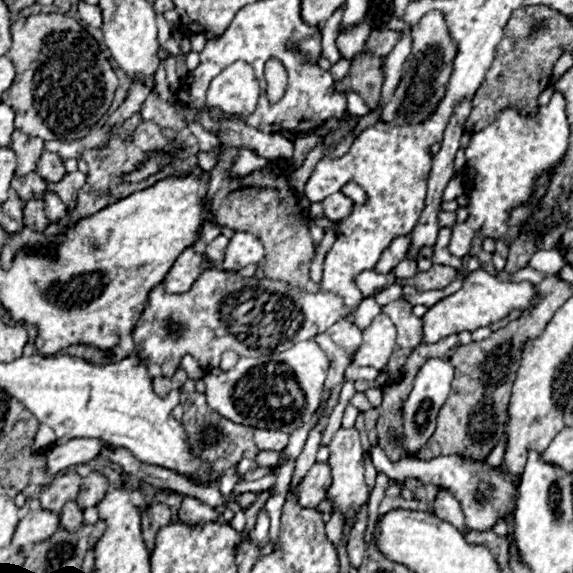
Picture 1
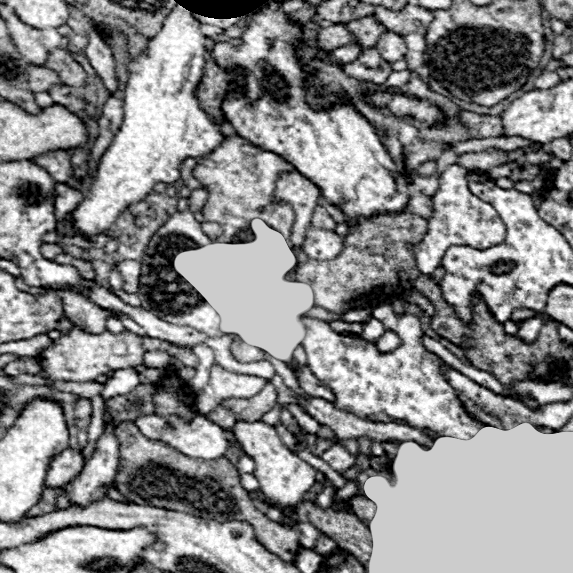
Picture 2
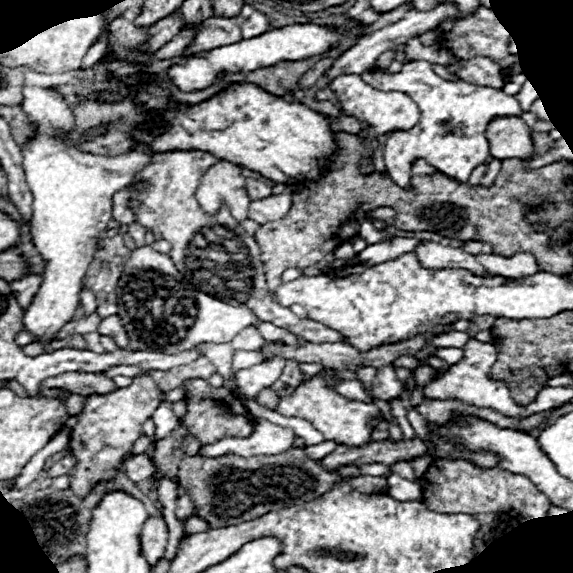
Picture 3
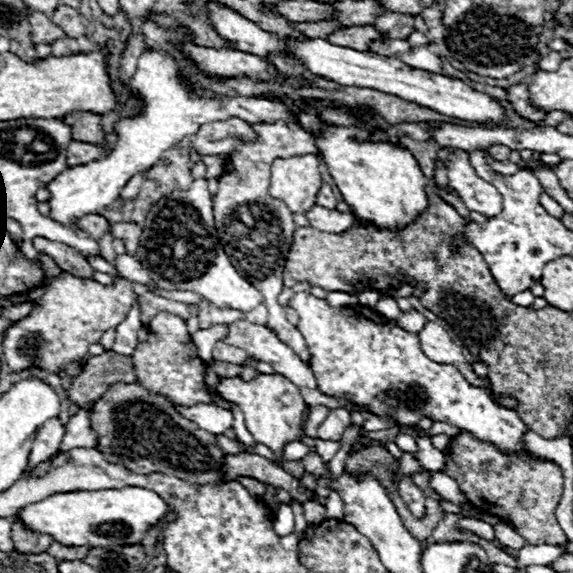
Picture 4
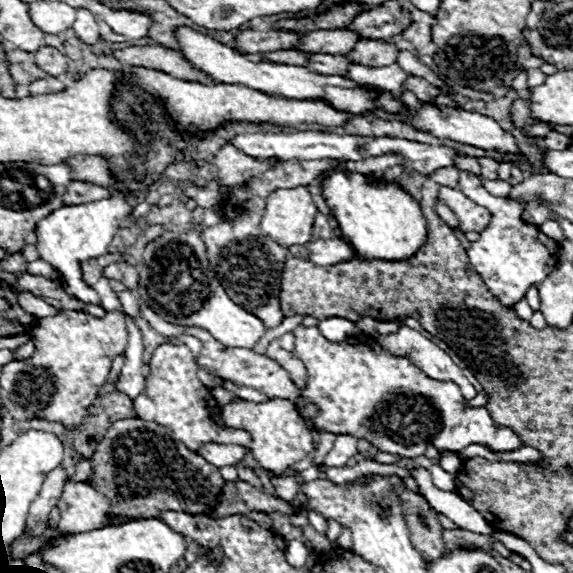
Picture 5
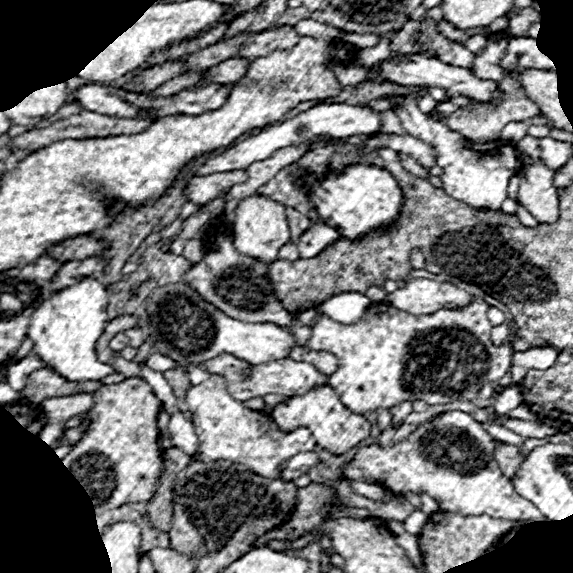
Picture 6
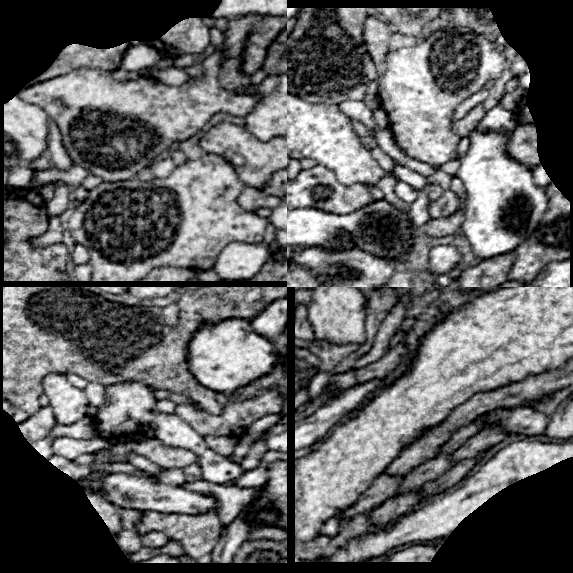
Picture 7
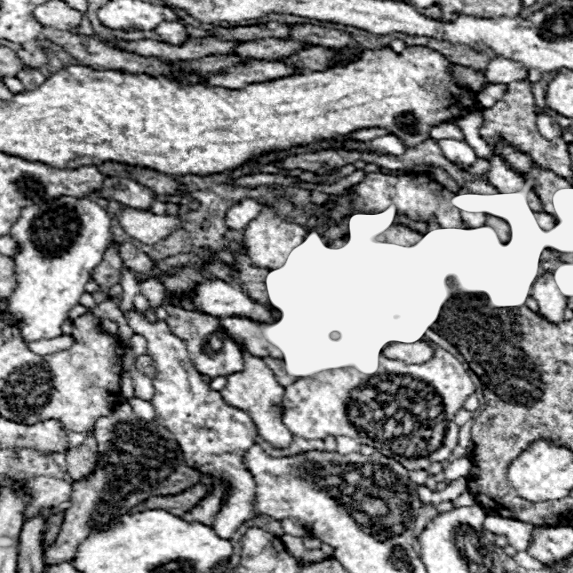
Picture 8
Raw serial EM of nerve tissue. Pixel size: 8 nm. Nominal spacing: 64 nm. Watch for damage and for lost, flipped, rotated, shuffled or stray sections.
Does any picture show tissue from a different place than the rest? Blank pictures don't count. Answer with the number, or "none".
none

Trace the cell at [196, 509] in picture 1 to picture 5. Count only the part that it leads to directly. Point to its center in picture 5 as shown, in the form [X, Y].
[78, 193]

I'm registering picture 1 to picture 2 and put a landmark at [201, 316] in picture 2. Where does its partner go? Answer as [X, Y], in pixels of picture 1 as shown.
[312, 373]

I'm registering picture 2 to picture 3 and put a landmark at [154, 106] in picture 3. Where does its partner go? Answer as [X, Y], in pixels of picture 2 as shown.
[273, 100]

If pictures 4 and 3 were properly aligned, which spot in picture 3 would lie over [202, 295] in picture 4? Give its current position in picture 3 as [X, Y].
[206, 341]

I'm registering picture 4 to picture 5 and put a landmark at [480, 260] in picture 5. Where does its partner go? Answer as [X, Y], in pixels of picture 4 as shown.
[483, 240]

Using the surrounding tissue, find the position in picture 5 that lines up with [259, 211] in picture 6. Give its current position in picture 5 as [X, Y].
[290, 206]

